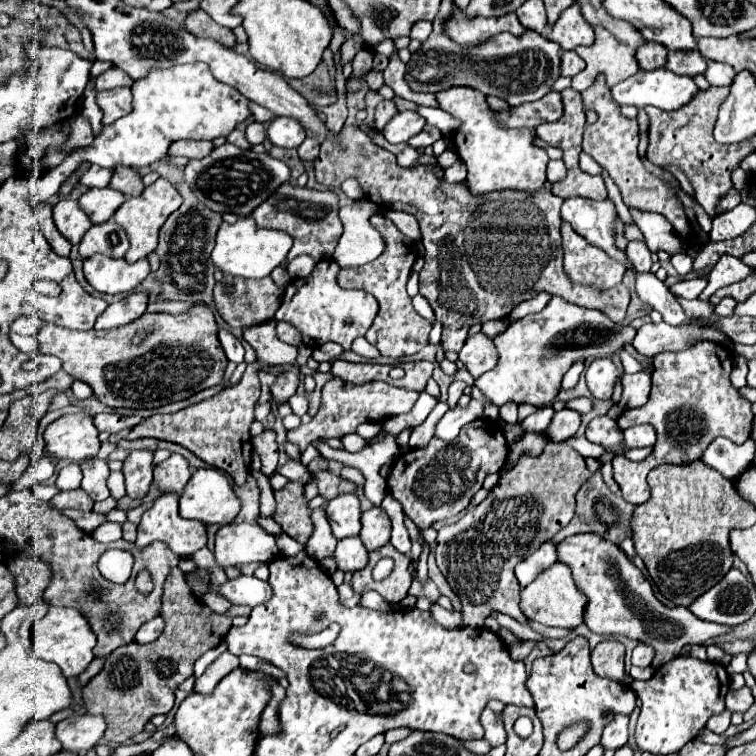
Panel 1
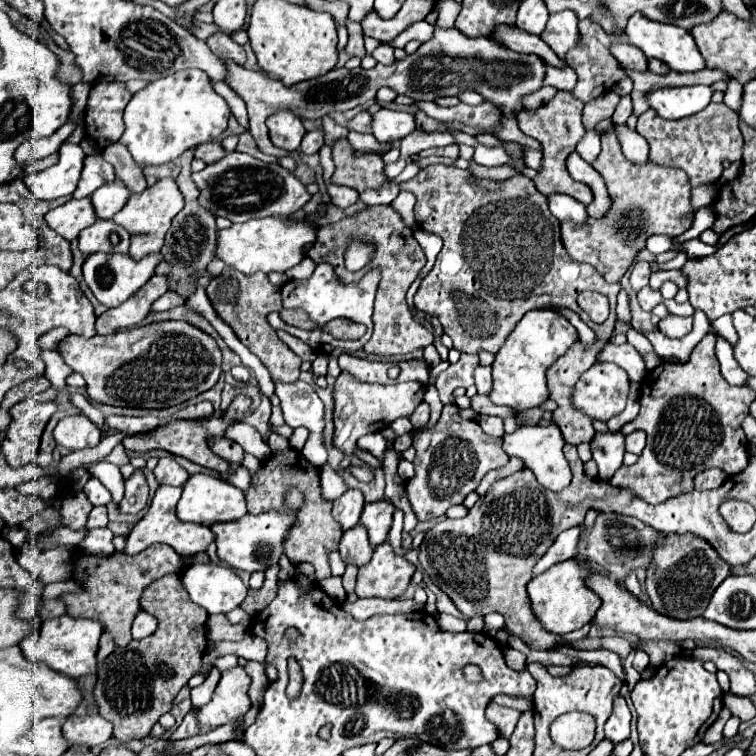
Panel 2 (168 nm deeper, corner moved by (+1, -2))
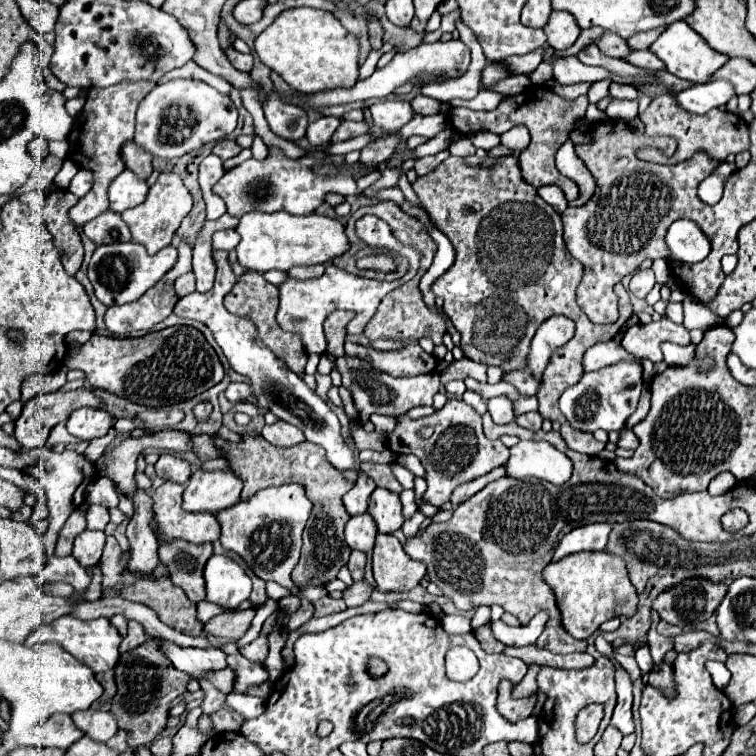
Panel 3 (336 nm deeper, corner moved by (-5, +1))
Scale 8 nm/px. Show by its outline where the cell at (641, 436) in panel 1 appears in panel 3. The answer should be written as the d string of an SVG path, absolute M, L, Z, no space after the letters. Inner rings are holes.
M622 430L620 440L618 440L618 448L628 448L628 450L636 450L638 448L638 438L632 430Z

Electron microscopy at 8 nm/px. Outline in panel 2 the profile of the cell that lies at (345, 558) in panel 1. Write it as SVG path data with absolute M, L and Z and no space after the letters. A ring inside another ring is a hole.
M358 525L352 531L344 531L342 541L340 541L340 555L346 565L362 567L370 561L374 549L368 541L368 533L364 525Z

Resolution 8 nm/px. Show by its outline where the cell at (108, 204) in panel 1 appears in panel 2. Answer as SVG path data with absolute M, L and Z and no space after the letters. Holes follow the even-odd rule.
M116 179L110 185L96 189L90 201L98 219L112 219L126 205L128 197L130 197L130 191L120 183L120 179Z

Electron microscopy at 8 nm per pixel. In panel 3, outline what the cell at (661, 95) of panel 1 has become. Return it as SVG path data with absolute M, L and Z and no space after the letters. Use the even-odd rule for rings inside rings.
M712 80L708 84L696 84L682 90L676 98L678 104L694 114L706 114L712 108L728 104L728 100L736 96L734 86L726 80Z

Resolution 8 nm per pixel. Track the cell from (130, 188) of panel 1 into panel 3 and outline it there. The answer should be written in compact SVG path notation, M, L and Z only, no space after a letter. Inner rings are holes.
M126 142L122 146L122 160L126 162L126 168L132 170L142 180L146 180L152 174L152 156L150 156L150 152L144 152L134 142Z

